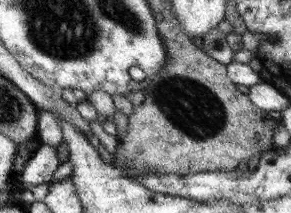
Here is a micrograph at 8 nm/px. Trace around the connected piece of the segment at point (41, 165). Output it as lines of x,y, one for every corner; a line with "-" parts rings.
39,143
39,146
30,154
24,169
17,176
22,191
30,190
40,183
50,183
50,179
60,165
56,149
57,147

